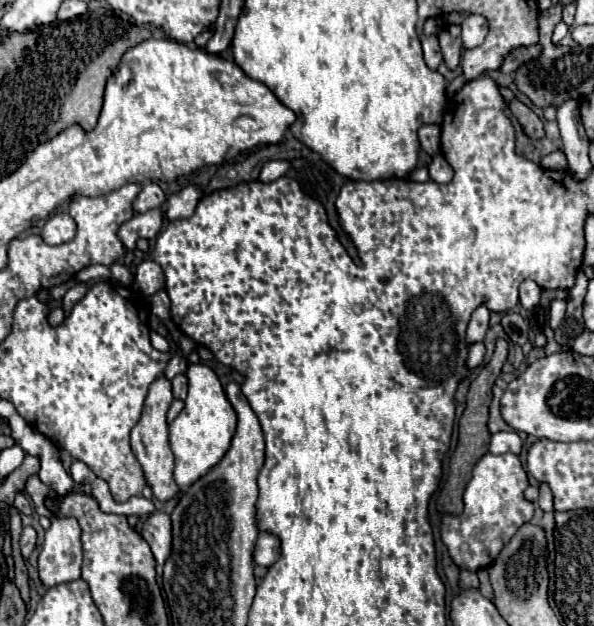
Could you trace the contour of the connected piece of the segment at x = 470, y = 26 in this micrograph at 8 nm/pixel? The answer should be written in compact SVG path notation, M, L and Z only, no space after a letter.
M467 16L461 24L463 28L463 46L465 48L475 48L479 44L483 44L485 36L487 36L487 20L483 16Z

